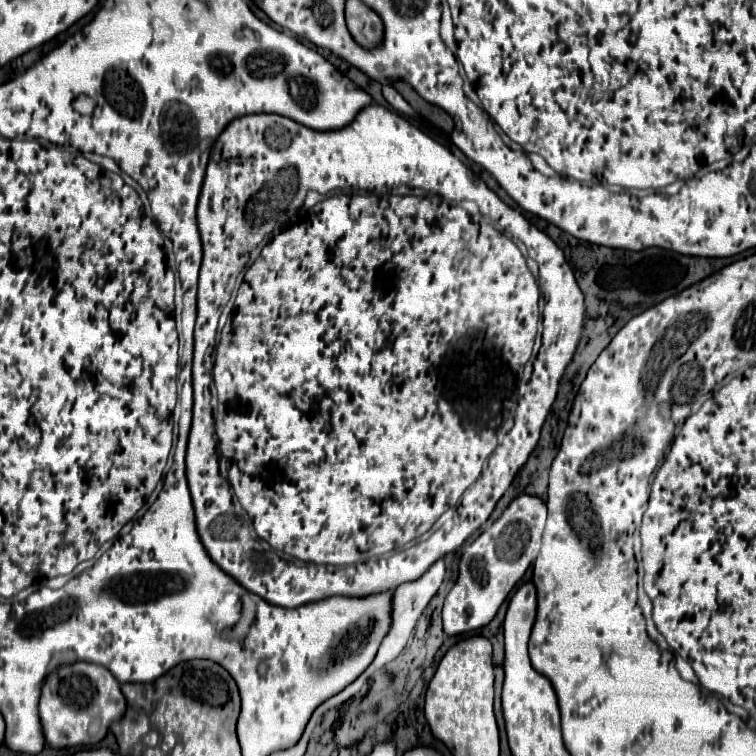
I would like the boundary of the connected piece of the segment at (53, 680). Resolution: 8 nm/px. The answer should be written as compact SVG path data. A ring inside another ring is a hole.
M92 662L66 664L48 674L38 704L40 722L46 730L44 740L58 750L98 744L106 736L110 724L122 718L124 710L126 698L118 690L116 678L104 666Z

